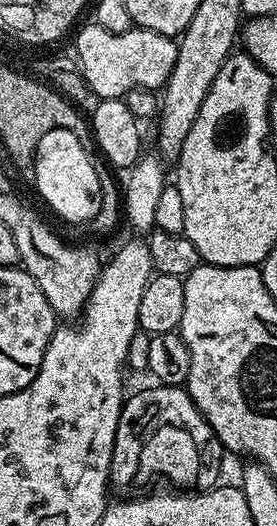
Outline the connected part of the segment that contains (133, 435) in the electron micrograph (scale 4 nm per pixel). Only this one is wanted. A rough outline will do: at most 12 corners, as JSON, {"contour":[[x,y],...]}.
{"contour":[[183,386],[128,397],[113,440],[119,496],[154,478],[220,485],[225,451]]}

